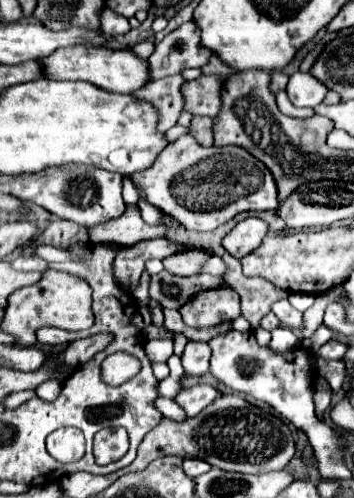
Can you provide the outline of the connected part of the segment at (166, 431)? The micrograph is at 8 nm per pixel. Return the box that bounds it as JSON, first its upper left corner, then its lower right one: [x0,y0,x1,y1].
[125,395,295,473]

